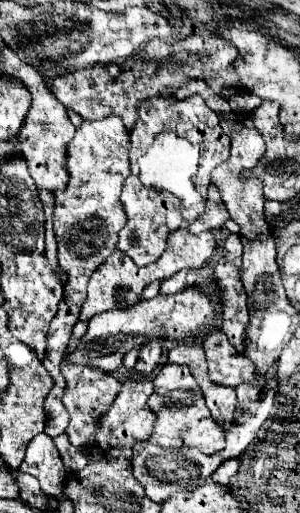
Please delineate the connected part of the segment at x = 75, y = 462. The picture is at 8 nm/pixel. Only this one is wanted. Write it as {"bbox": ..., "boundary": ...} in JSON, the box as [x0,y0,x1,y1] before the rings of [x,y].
{"bbox":[53,434,89,472],"boundary":[[[59,434],[53,438],[53,444],[55,448],[59,450],[59,456],[63,460],[63,466],[65,466],[65,472],[75,472],[75,470],[83,470],[89,462],[87,454],[83,454],[81,450],[75,450],[69,442],[69,436],[67,434]]]}

